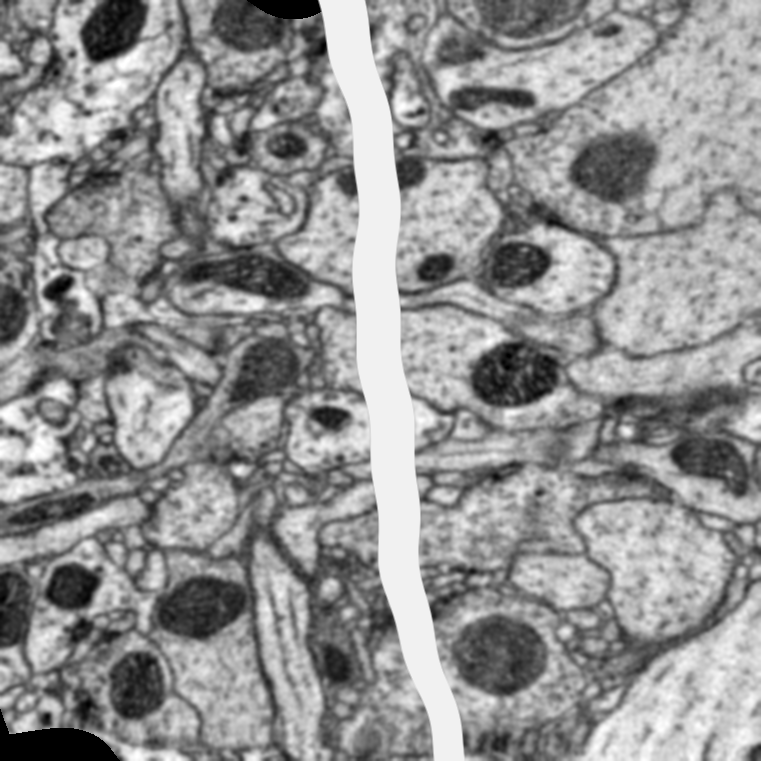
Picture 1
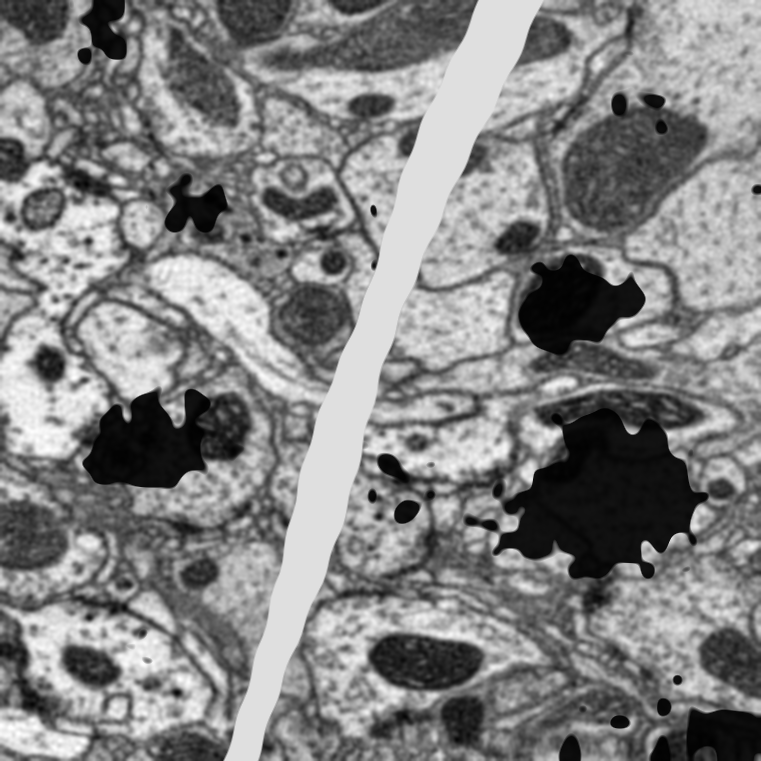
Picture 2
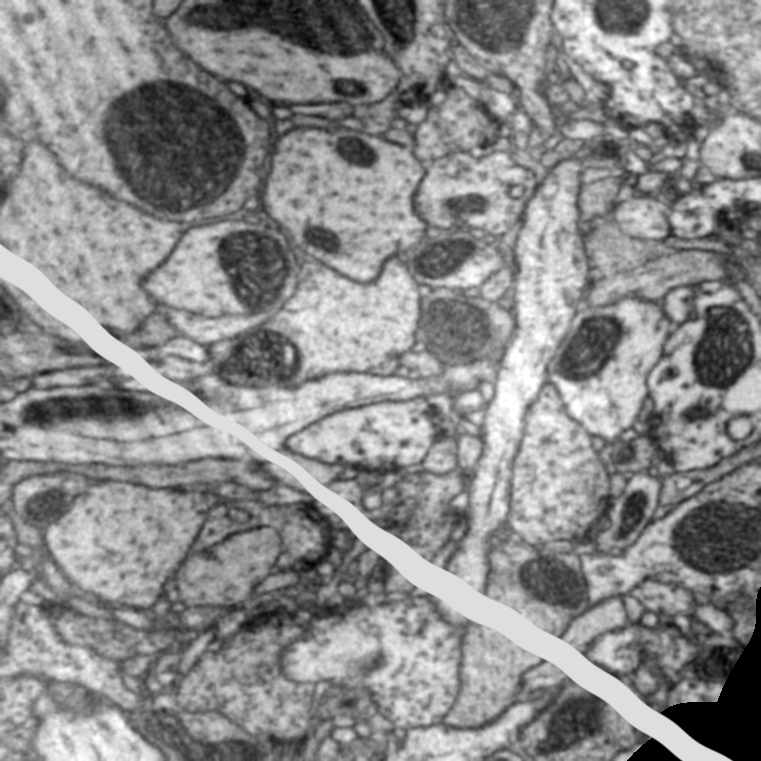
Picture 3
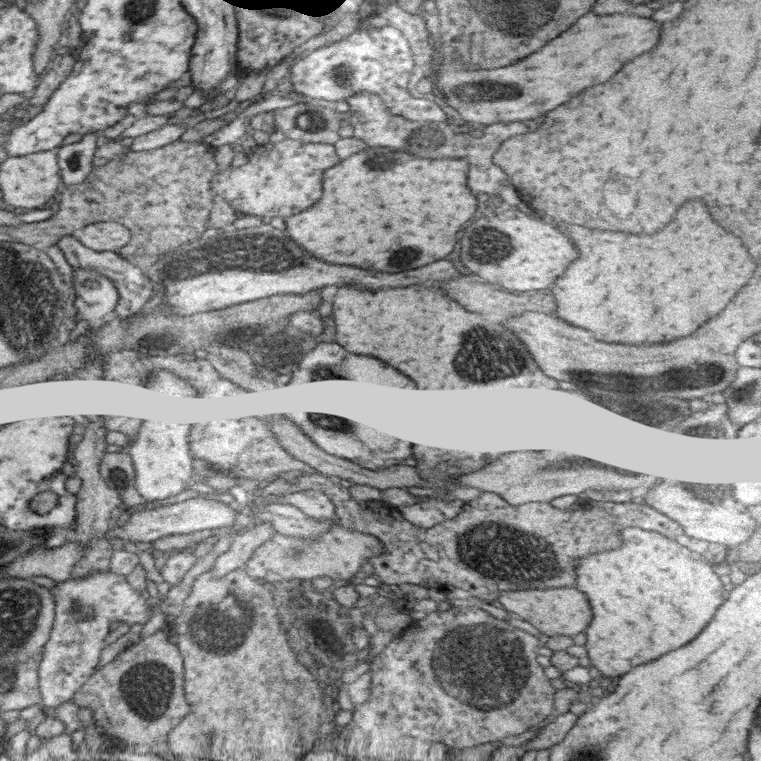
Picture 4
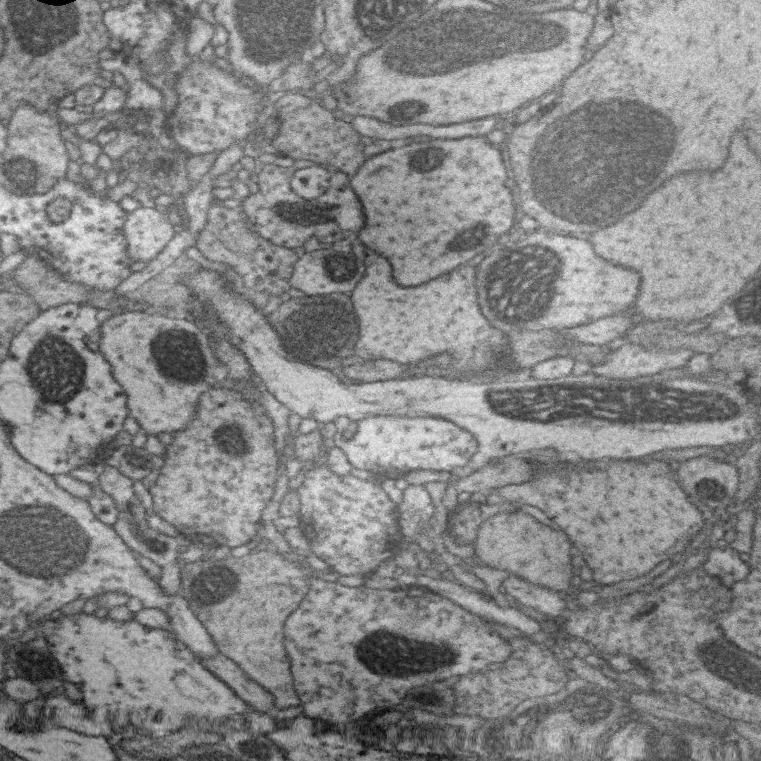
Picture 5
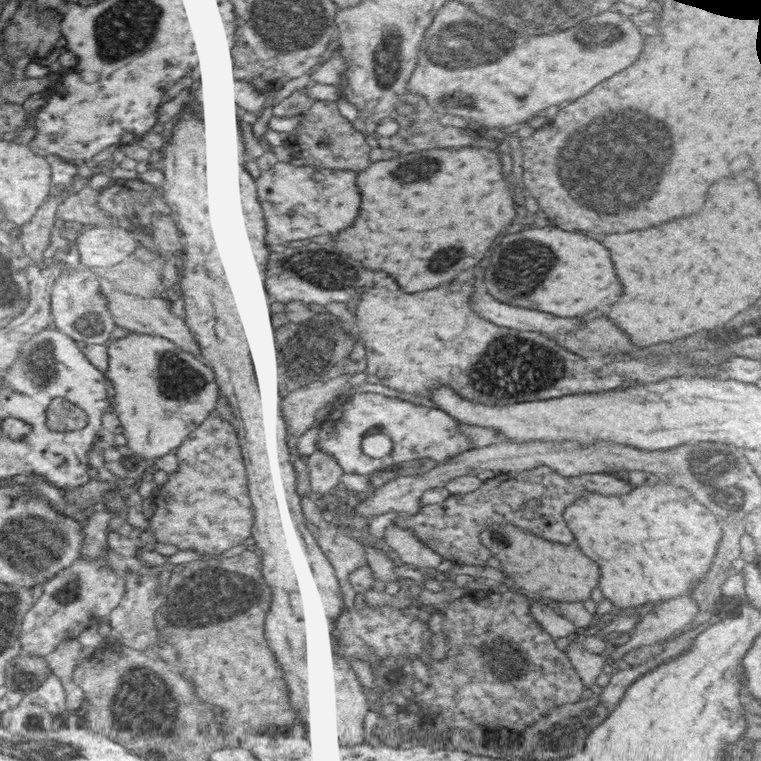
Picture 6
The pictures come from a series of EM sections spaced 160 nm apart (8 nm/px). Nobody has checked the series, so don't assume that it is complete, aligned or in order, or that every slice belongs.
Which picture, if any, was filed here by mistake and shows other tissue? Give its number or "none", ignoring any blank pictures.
none

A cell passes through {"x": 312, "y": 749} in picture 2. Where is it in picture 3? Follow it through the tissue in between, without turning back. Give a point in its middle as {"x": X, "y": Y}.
{"x": 612, "y": 615}

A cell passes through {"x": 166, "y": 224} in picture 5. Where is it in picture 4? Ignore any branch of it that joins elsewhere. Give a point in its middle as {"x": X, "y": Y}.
{"x": 109, "y": 236}

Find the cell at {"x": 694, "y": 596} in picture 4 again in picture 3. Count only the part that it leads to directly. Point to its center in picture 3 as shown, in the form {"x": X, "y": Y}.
{"x": 118, "y": 539}

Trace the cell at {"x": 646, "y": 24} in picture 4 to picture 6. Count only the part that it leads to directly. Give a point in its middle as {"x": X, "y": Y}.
{"x": 468, "y": 67}

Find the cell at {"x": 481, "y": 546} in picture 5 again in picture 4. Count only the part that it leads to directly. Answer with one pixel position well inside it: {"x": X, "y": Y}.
{"x": 558, "y": 612}

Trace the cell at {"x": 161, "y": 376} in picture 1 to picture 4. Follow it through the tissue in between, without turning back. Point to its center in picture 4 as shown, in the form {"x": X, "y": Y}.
{"x": 161, "y": 460}

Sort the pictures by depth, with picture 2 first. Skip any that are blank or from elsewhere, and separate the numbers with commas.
2, 5, 3, 6, 1, 4

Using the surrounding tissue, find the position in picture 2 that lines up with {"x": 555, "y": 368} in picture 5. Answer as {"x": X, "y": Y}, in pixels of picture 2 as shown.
{"x": 578, "y": 376}

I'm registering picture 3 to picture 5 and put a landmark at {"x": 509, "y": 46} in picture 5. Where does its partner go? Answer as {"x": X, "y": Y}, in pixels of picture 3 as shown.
{"x": 266, "y": 25}

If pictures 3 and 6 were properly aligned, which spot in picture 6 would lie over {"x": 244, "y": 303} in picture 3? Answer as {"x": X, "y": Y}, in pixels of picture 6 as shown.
{"x": 539, "y": 308}

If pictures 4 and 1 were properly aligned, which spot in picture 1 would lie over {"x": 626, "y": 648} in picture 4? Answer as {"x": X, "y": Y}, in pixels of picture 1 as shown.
{"x": 653, "y": 628}

